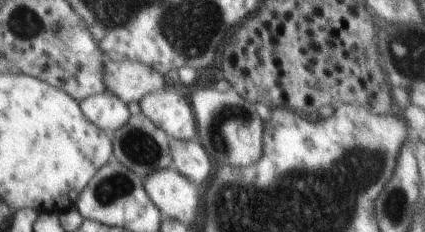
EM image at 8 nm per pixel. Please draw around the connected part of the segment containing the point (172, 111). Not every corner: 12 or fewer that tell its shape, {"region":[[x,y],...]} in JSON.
{"region":[[177,89],[139,101],[141,113],[171,139],[193,140],[191,105]]}

